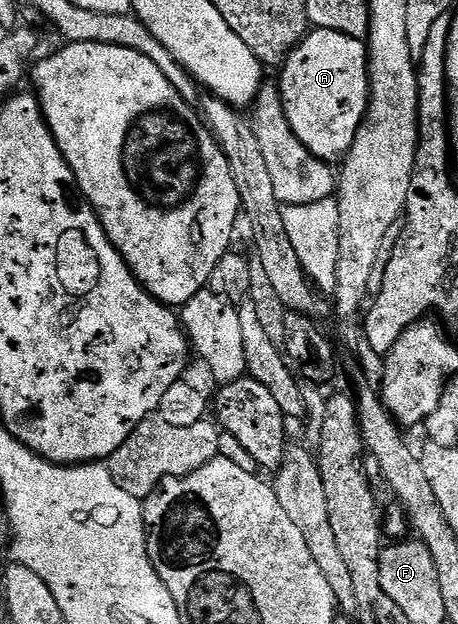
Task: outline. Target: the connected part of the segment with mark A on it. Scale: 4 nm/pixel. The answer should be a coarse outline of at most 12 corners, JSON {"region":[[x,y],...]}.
{"region":[[316,27],[287,57],[289,124],[329,163],[368,116],[367,44]]}

